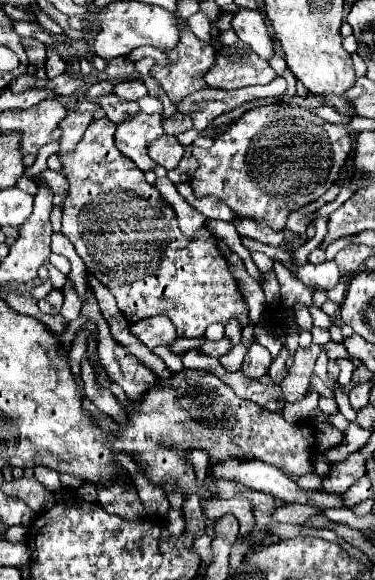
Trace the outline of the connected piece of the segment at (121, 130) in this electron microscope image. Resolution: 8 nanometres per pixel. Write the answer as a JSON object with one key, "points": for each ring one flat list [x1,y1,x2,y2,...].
{"points":[[137,112,135,120,125,120,117,124,115,144,127,158,137,164,141,172,149,172,155,170,157,164,153,164,153,160,149,158,147,144,161,136,165,136,161,114]]}

